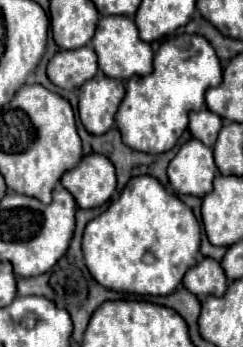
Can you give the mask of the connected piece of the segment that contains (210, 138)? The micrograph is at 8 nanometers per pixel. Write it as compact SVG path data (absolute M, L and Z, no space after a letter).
M202 108L200 112L190 112L188 130L194 138L204 142L206 146L214 146L220 128L222 128L222 118L210 112L208 108Z

